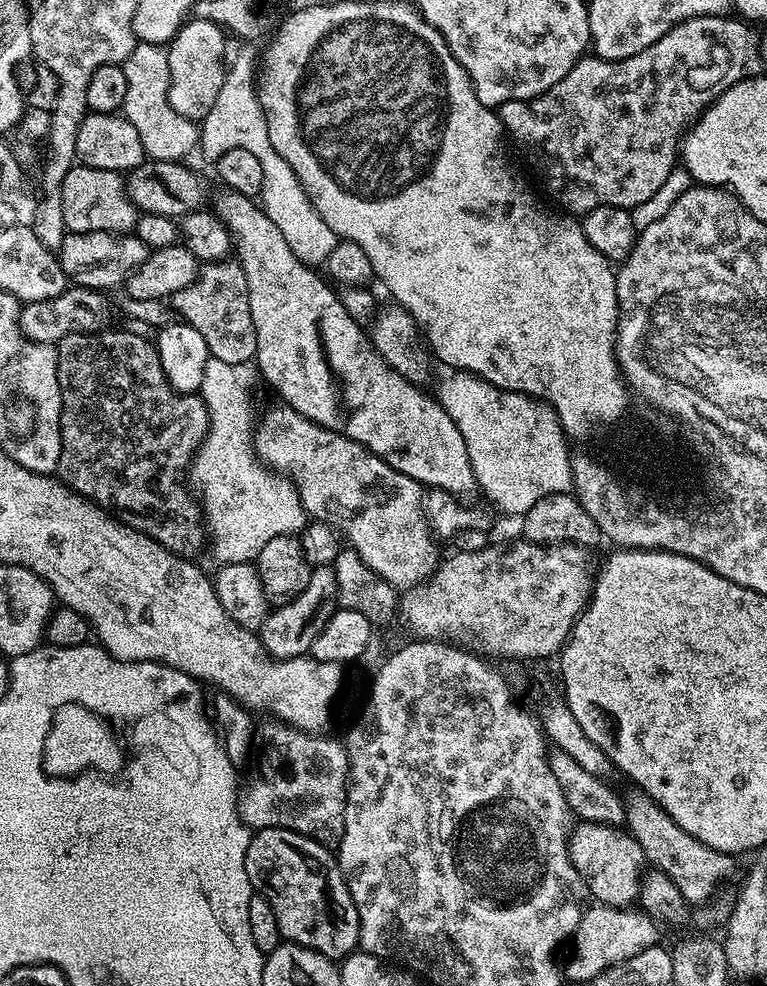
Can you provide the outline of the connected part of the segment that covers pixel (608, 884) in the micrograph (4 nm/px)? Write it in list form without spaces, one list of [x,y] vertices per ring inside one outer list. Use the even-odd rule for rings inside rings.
[[[577,823],[569,841],[568,852],[571,854],[578,874],[584,879],[585,889],[590,893],[591,899],[592,896],[596,899],[593,901],[609,908],[628,908],[639,901],[641,881],[646,875],[646,861],[642,846],[638,846],[638,842],[630,831],[619,830],[608,824]]]

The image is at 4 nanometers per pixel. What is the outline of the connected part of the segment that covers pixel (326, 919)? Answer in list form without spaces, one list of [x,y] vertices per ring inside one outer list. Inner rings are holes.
[[[261,828],[248,843],[244,859],[246,874],[258,895],[270,902],[270,910],[274,910],[274,918],[278,918],[278,930],[287,943],[301,944],[303,948],[339,962],[357,951],[360,942],[360,919],[354,898],[346,894],[348,886],[340,884],[336,884],[336,892],[328,896],[324,888],[324,874],[310,870],[296,848],[306,854],[314,852],[314,862],[322,862],[322,866],[330,866],[330,870],[340,866],[331,847],[291,832],[289,828]]]

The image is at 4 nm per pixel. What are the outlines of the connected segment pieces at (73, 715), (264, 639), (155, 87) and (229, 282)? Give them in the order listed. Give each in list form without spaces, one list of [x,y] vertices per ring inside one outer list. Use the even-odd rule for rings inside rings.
[[[67,704],[56,709],[51,730],[44,740],[43,766],[50,776],[71,778],[92,768],[104,776],[117,775],[124,765],[122,750],[105,721],[80,704]]]
[[[328,566],[312,568],[310,582],[306,582],[306,590],[294,597],[285,599],[281,608],[273,607],[264,620],[264,625],[258,630],[258,639],[263,651],[273,660],[293,660],[299,656],[308,656],[312,650],[314,638],[318,638],[320,627],[329,618],[329,609],[324,609],[328,603],[336,599],[335,574]]]
[[[137,43],[136,49],[124,59],[123,70],[126,74],[126,102],[122,115],[138,130],[138,138],[142,138],[144,155],[150,160],[183,161],[184,156],[197,151],[200,142],[199,127],[187,120],[170,104],[170,72],[156,72],[156,51],[158,44]]]
[[[235,259],[208,262],[201,267],[196,280],[170,297],[181,321],[189,324],[206,341],[208,355],[218,362],[244,366],[255,357],[258,338],[254,334],[254,318],[250,318],[250,298],[246,274]]]

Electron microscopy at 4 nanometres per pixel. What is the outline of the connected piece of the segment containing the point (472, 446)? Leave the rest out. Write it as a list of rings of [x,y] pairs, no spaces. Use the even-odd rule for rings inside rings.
[[[453,371],[452,376],[448,376],[440,384],[440,393],[438,399],[442,407],[446,410],[446,414],[450,414],[450,418],[454,418],[454,426],[458,426],[458,434],[462,434],[462,442],[466,442],[466,454],[470,454],[470,466],[474,470],[474,478],[476,479],[476,487],[484,496],[497,508],[500,512],[505,512],[508,516],[523,517],[525,512],[530,510],[530,506],[534,506],[534,502],[538,502],[538,498],[546,498],[550,494],[562,494],[563,492],[571,493],[574,485],[572,483],[572,462],[573,457],[568,456],[568,444],[564,434],[564,428],[560,425],[556,413],[548,407],[542,400],[533,400],[531,396],[524,396],[521,392],[507,392],[501,388],[496,388],[490,382],[486,382],[482,378],[478,378],[473,372]]]

